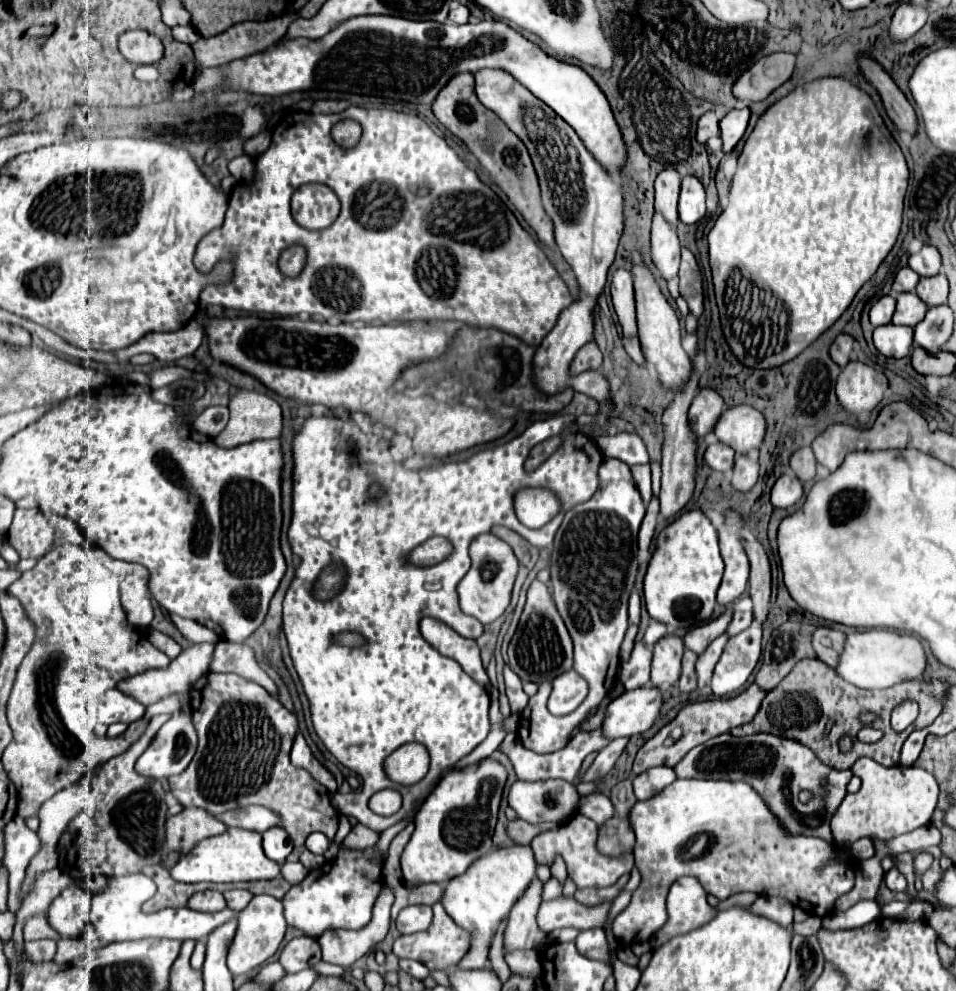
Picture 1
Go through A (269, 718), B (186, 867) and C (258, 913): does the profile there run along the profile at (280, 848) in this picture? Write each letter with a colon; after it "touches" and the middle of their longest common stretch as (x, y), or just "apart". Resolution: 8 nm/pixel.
A: touches (285, 830)
B: touches (268, 856)
C: apart

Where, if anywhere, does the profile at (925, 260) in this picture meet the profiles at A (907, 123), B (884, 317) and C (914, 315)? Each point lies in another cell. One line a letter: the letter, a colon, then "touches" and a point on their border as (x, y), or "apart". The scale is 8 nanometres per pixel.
A: apart
B: apart
C: apart

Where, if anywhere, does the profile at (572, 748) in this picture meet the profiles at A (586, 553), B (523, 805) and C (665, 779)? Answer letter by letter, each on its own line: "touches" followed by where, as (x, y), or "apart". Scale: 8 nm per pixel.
A: touches (542, 752)
B: touches (546, 779)
C: apart

